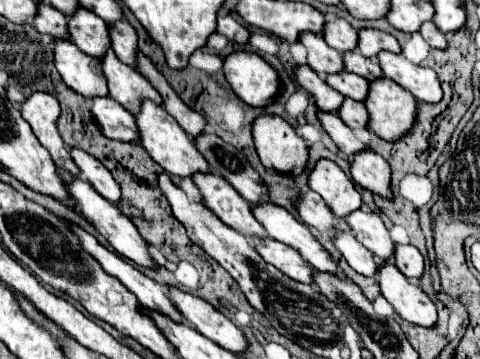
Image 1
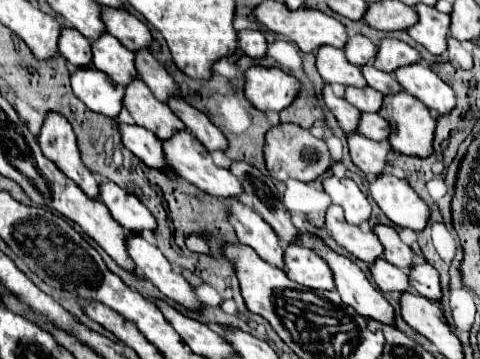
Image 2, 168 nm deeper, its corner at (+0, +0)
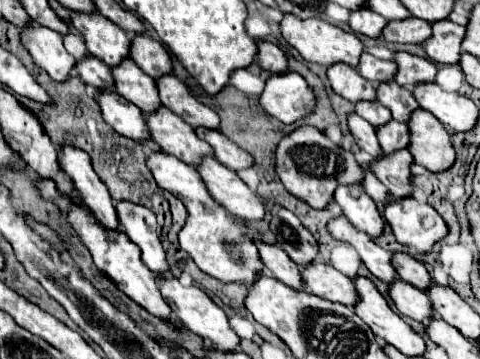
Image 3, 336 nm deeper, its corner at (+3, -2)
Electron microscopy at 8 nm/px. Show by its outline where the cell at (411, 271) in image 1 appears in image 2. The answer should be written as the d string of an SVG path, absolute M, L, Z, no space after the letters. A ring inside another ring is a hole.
M428 262L414 264L408 270L408 280L412 284L412 290L420 296L440 300L440 276Z

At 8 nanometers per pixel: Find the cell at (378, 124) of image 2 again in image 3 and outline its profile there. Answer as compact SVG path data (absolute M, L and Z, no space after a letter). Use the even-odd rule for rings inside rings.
M391 120L389 124L377 128L377 138L385 154L391 154L393 150L403 150L409 146L409 128L407 124Z

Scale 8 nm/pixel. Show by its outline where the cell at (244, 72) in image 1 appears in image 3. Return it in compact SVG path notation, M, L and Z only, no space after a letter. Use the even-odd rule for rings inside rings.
M297 72L273 74L261 94L263 110L283 124L293 124L309 116L315 110L315 102L315 92Z

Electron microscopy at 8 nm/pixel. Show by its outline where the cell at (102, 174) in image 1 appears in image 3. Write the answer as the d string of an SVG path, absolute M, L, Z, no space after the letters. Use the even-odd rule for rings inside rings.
M117 202L115 208L119 214L121 230L129 236L131 242L135 242L139 246L141 258L147 264L147 268L157 278L169 276L167 254L157 236L155 214L149 208L133 204L133 202Z

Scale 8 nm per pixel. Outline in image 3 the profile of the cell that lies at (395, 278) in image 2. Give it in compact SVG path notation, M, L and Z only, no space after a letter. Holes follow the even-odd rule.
M403 280L393 282L391 290L389 290L397 310L417 322L427 322L431 318L435 318L435 310L429 302L429 296L423 290L417 290L413 286L409 286Z

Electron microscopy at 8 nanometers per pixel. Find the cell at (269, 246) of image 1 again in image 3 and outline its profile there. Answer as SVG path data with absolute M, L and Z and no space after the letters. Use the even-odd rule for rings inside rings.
M313 262L309 266L303 268L303 284L305 290L325 298L325 300L333 300L345 306L355 306L359 302L359 294L355 290L355 282L351 278L347 278L345 274L341 274L339 270L335 270L331 264L327 262Z

